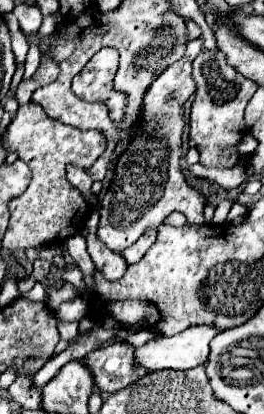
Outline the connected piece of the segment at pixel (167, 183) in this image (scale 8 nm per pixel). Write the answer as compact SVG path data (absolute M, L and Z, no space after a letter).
M201 39L189 41L185 57L167 67L145 91L141 119L131 127L131 143L115 163L115 175L105 197L101 199L99 239L117 253L133 245L145 229L159 227L173 211L183 213L187 217L187 225L207 223L203 217L205 195L187 183L179 163L183 155L181 135L185 129L185 101L195 93L191 63L201 49Z

